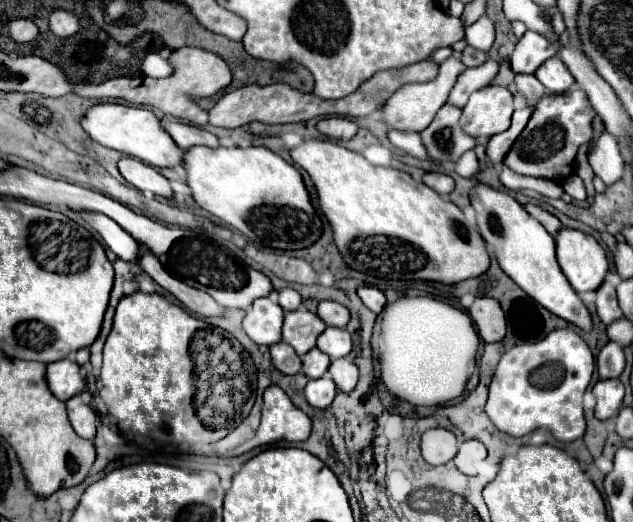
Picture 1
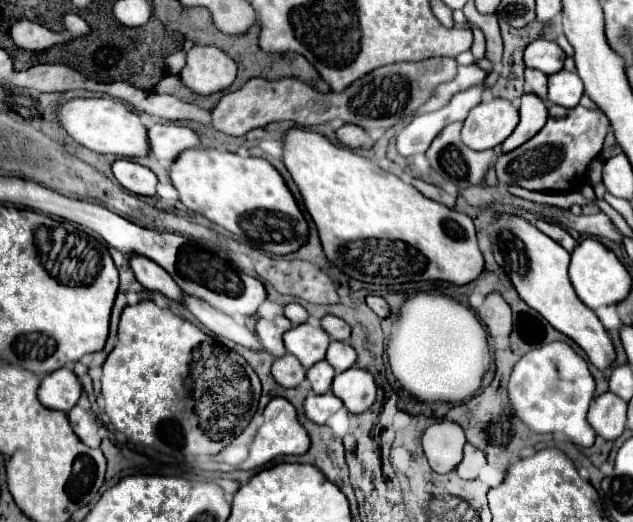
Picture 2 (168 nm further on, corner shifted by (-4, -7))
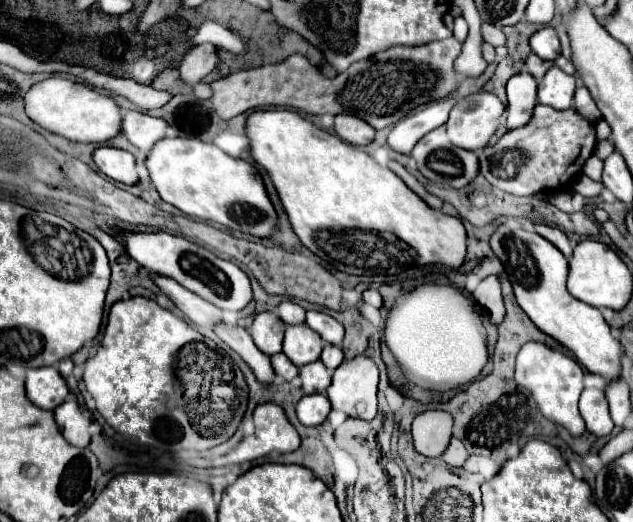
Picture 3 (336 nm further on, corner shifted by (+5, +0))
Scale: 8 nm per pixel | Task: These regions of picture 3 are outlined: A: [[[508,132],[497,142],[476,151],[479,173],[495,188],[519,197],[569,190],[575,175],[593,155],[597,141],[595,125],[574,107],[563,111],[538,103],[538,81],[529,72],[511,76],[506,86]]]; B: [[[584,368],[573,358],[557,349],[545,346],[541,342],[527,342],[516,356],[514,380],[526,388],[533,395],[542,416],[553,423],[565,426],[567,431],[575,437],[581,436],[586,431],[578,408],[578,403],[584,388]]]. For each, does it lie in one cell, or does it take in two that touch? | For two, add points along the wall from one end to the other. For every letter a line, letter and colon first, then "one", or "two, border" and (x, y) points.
A: two, border (538, 103), (532, 110), (527, 123), (509, 130)
B: one

